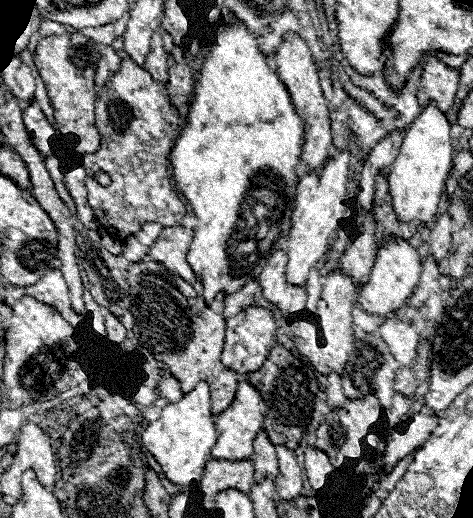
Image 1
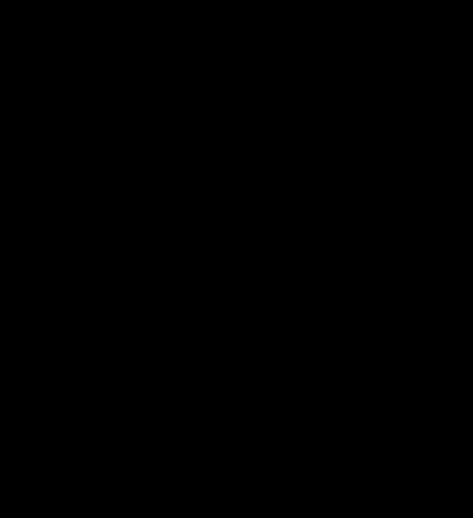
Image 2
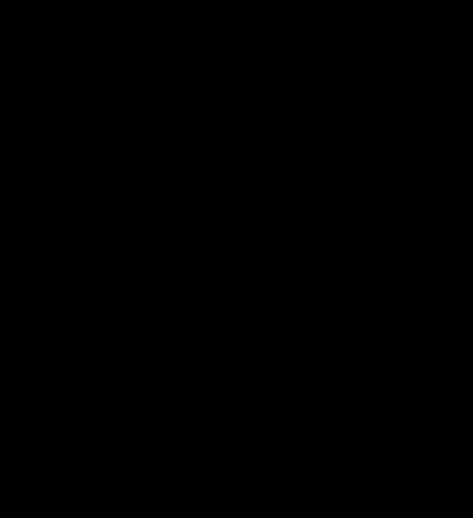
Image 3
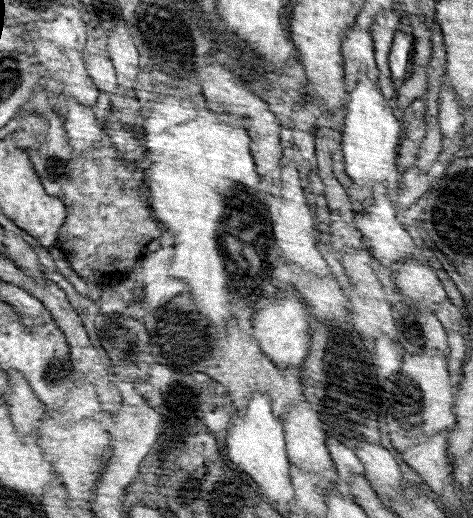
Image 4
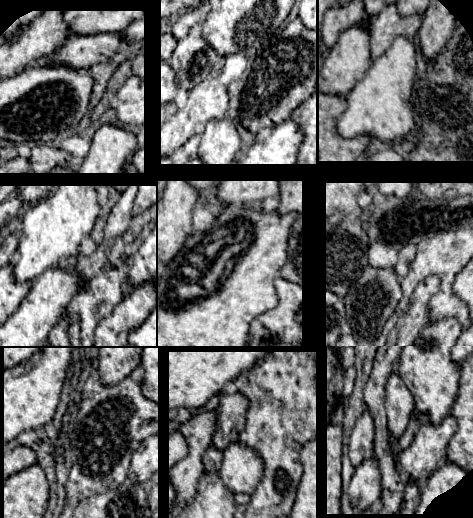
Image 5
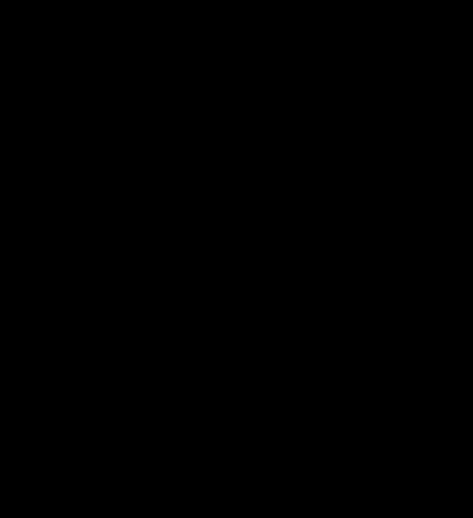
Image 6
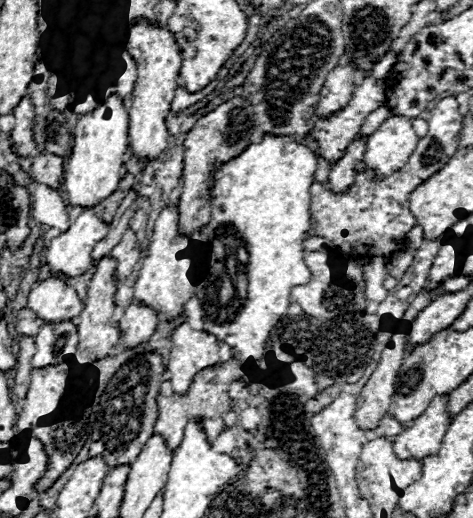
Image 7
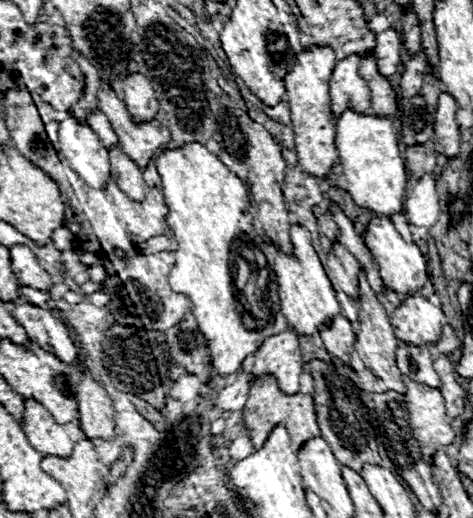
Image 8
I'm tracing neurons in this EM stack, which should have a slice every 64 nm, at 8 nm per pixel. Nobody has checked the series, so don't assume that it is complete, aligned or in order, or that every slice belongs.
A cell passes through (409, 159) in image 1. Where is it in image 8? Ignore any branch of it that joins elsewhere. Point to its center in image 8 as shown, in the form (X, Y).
(370, 155)

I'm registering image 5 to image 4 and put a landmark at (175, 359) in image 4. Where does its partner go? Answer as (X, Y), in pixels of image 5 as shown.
(359, 252)

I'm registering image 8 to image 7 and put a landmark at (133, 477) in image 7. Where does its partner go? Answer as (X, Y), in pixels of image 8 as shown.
(333, 468)

